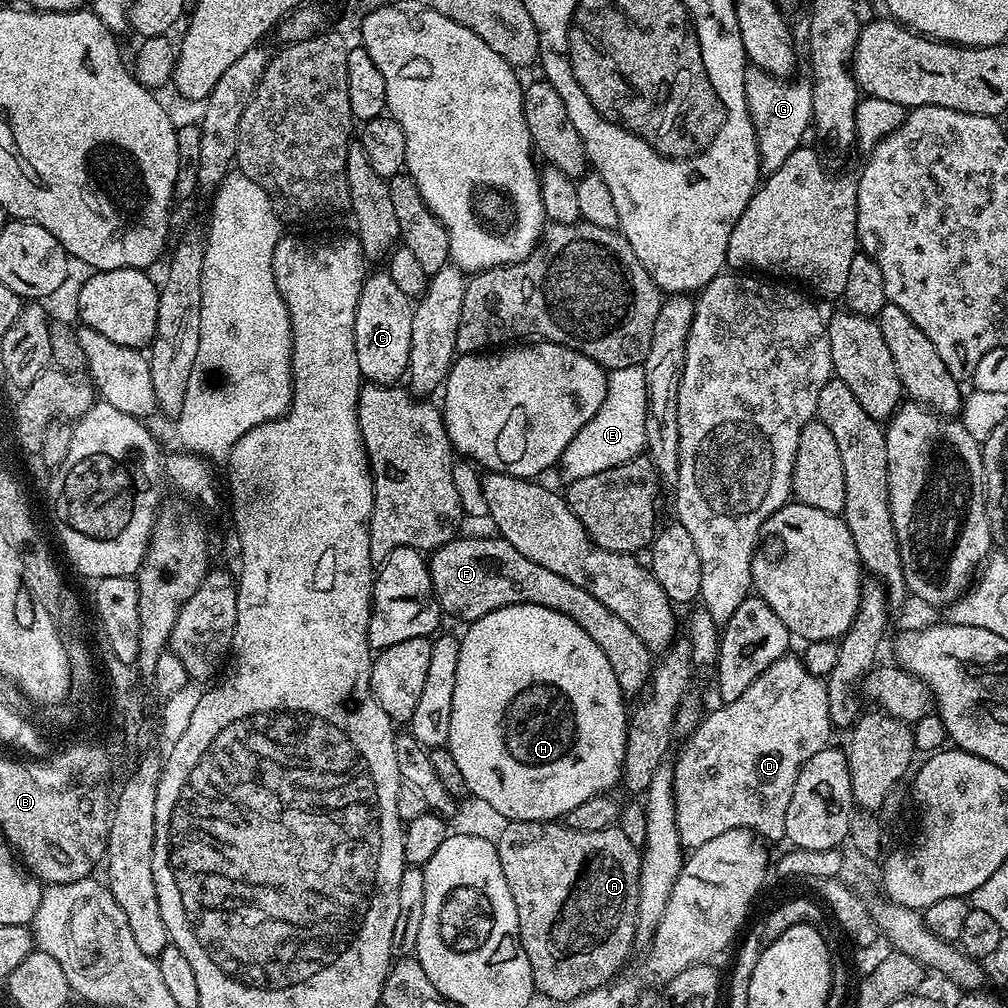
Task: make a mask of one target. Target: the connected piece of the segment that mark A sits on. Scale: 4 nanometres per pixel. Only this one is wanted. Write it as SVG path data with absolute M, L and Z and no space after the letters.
M509 820L503 825L500 837L495 837L494 843L498 850L498 862L502 862L502 874L506 874L506 886L510 886L510 894L514 894L514 906L518 910L518 926L520 941L526 950L526 958L530 958L530 974L532 986L548 1000L573 1000L590 990L600 988L616 979L618 973L625 967L624 962L632 950L632 942L638 938L636 930L636 915L638 914L638 886L640 885L640 854L641 849L619 826L606 830L574 830L564 822L551 820Z

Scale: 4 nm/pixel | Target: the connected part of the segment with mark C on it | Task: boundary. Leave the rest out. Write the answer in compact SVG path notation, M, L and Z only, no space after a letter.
M380 270L365 275L362 294L358 294L358 310L354 318L354 338L358 350L360 375L370 384L390 384L405 379L410 362L410 326L412 325L413 301Z

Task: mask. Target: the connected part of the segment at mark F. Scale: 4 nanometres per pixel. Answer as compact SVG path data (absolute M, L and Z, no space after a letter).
M492 536L457 538L441 548L431 549L427 557L430 582L441 613L445 617L471 622L511 604L533 604L558 610L558 614L566 614L566 618L578 622L578 626L598 642L625 697L639 697L647 688L654 667L654 654L646 642L642 642L642 638L638 638L638 634L634 634L634 630L630 630L614 610L602 606L594 594L586 594L582 586L574 586L574 582L562 578L562 574L553 574L546 570L546 566L530 562L530 558L526 558L526 554L518 554L510 542Z

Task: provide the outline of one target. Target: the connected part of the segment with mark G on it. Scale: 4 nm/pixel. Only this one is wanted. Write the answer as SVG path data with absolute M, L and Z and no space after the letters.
M749 67L744 74L744 85L746 86L746 106L752 119L752 125L756 128L758 138L758 150L760 151L760 166L765 173L778 170L790 154L794 154L796 148L805 143L804 135L810 132L812 122L812 85L807 79L781 78L771 76L769 72L763 72L760 68Z

